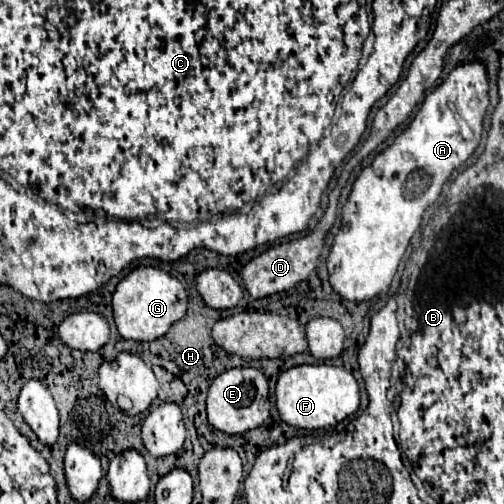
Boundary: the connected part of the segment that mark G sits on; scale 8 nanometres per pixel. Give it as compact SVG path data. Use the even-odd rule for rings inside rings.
M138 266L118 282L112 294L114 324L122 338L150 342L162 338L168 332L168 328L186 314L186 302L188 302L186 288L174 276L160 268Z

